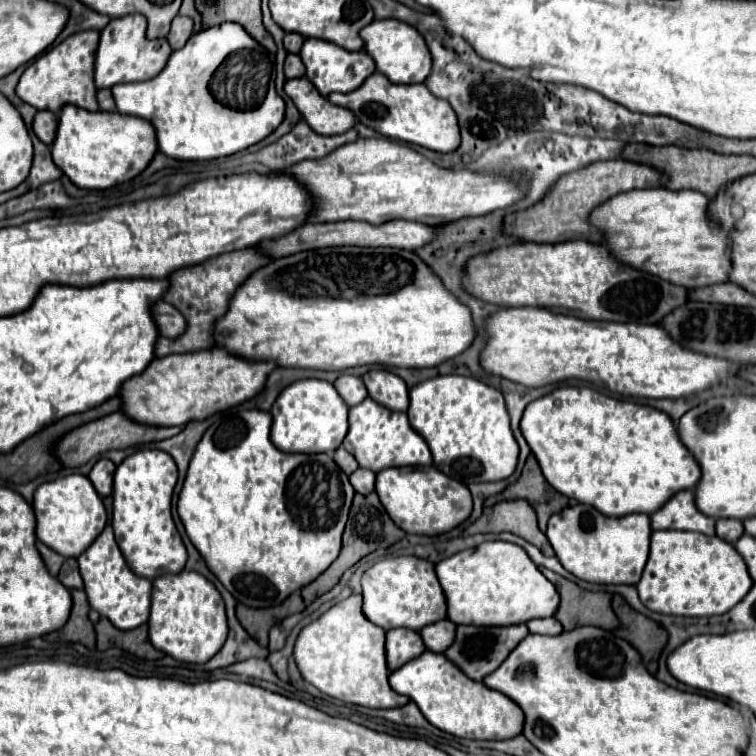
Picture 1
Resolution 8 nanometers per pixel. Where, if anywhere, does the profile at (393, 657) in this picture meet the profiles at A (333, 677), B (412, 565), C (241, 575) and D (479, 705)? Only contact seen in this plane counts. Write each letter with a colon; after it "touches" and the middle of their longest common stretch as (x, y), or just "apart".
A: touches (385, 652)
B: touches (404, 627)
C: apart
D: touches (408, 660)

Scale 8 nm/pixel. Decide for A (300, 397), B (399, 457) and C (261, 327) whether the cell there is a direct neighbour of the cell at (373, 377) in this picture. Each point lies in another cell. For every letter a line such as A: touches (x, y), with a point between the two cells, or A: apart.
A: apart
B: touches (384, 406)
C: touches (381, 366)

